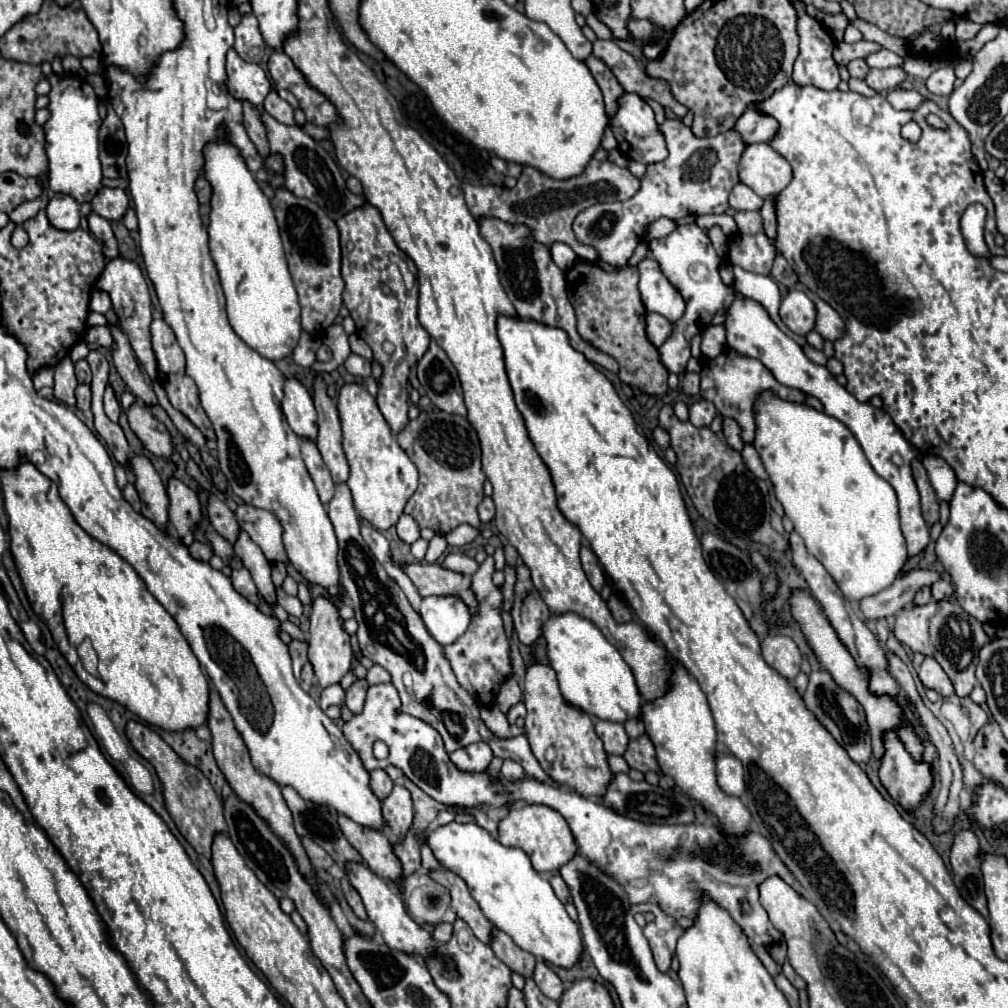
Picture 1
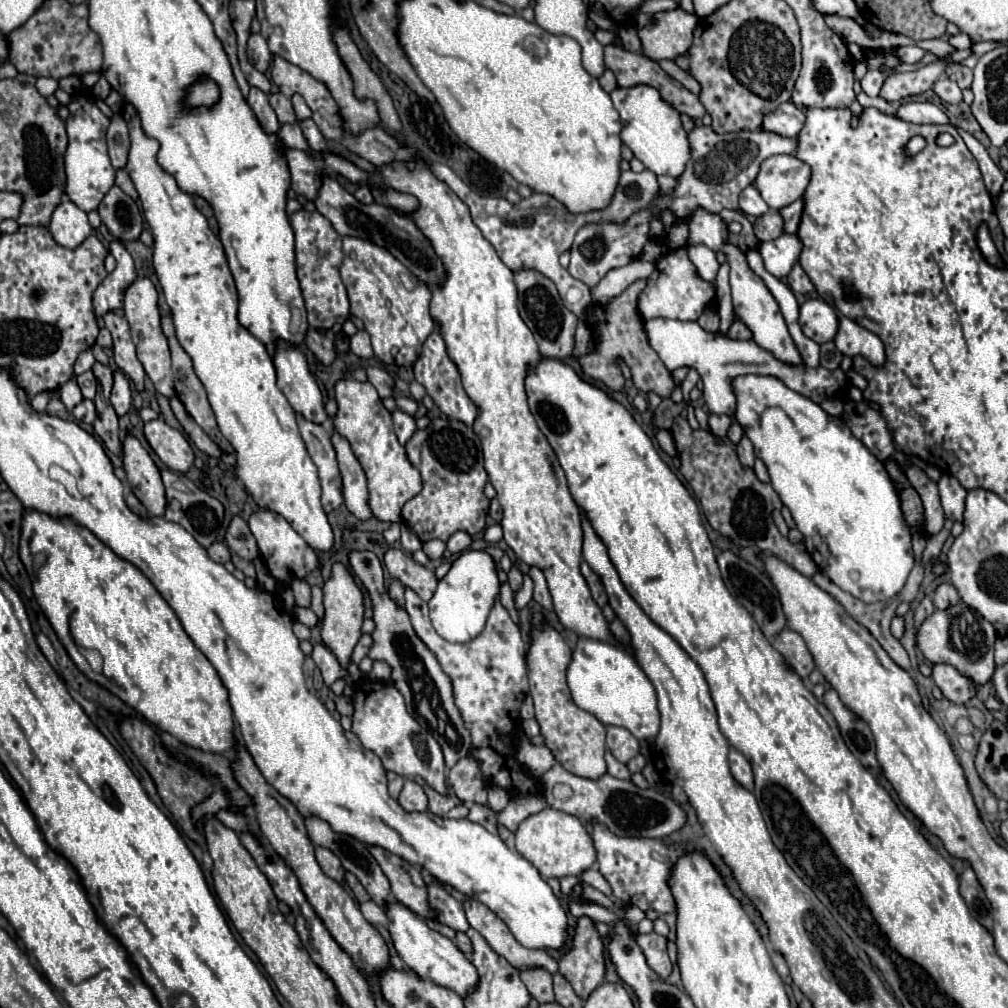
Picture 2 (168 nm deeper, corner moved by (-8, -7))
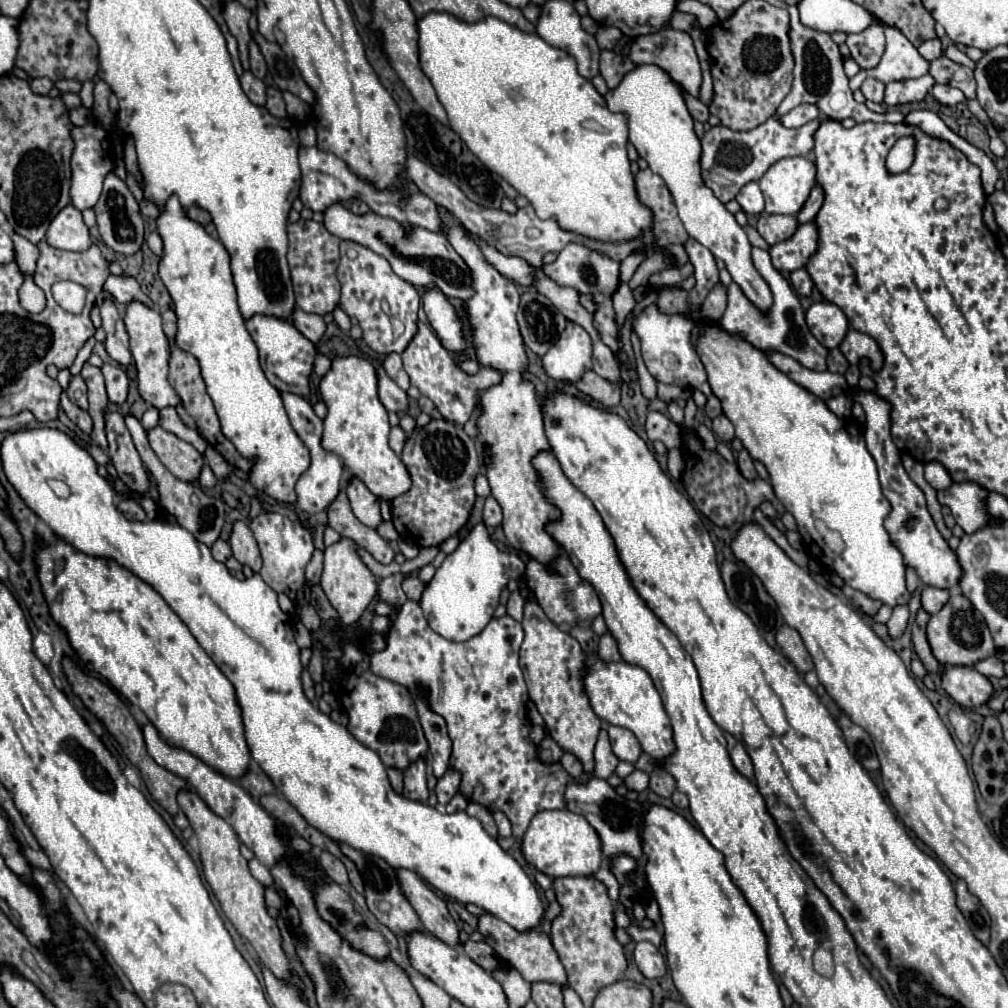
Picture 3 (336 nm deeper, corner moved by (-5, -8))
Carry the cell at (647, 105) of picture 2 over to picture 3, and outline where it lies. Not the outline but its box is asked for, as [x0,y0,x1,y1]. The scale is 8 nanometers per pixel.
[605,65,773,313]

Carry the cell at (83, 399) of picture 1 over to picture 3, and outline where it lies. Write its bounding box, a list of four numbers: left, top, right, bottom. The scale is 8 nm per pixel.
[61,393,93,433]

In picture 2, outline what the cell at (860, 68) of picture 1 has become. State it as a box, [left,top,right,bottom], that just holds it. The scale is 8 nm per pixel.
[860,70,884,96]

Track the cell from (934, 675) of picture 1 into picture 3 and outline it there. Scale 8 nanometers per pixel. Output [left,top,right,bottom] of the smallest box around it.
[941,667,993,709]

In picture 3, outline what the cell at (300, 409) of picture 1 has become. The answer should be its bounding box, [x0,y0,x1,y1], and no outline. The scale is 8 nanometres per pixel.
[245,315,317,397]

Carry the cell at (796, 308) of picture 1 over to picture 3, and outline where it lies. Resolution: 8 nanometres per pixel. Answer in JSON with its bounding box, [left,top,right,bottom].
[805,301,849,349]

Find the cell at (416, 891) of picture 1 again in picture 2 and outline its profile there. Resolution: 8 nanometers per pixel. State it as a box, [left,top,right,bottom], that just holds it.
[428,884,470,932]

